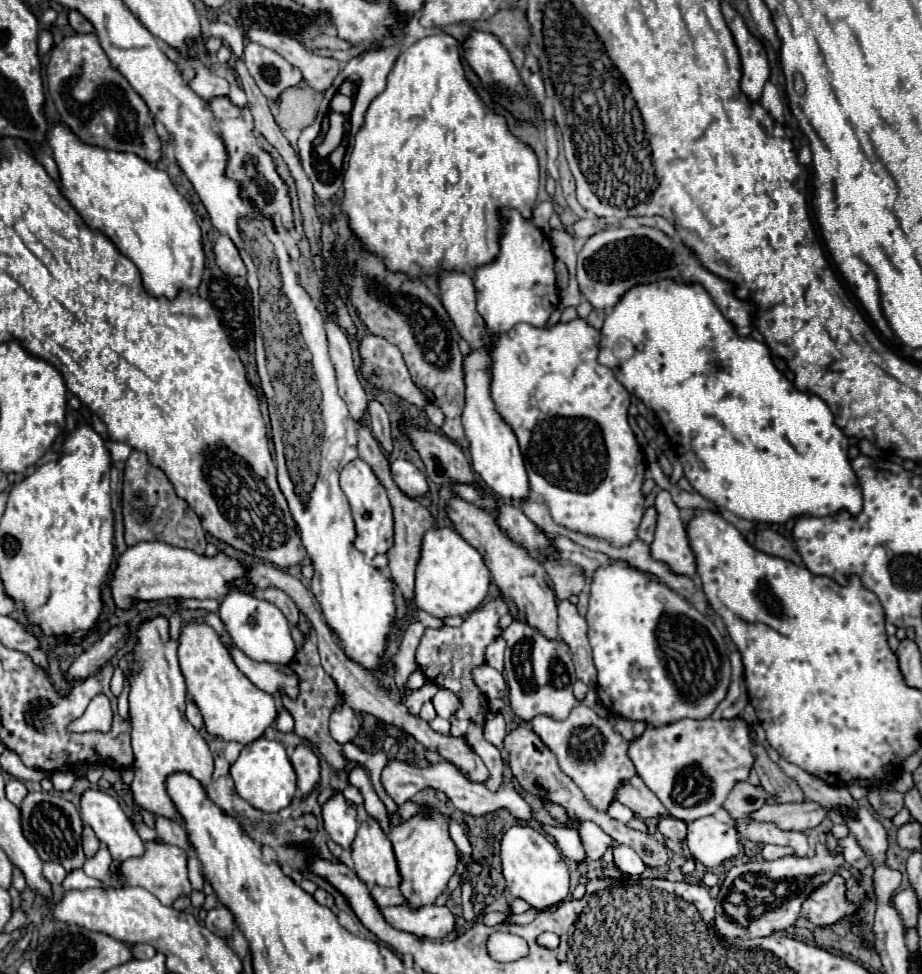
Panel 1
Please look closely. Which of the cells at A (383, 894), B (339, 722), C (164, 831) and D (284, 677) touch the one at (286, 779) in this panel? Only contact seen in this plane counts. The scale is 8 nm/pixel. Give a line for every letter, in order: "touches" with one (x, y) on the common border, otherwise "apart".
A: apart
B: apart
C: apart
D: apart

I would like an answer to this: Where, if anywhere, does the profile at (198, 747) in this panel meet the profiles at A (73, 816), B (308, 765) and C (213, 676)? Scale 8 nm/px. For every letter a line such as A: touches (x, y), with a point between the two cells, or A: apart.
A: apart
B: apart
C: touches (181, 672)

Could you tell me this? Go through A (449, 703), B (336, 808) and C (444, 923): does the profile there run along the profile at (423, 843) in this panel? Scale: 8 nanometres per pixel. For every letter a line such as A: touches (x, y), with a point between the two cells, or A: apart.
A: apart
B: apart
C: touches (418, 908)

